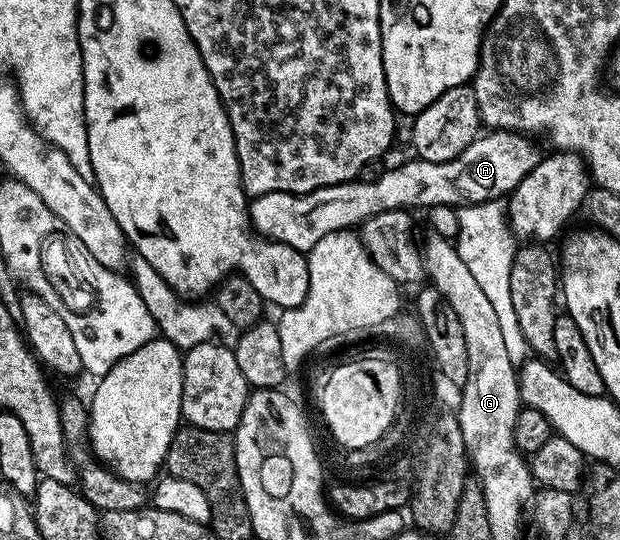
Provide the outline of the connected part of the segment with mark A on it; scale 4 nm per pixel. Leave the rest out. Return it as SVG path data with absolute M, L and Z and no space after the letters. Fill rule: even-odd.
M495 129L493 131L483 132L481 135L474 138L472 143L468 143L468 147L464 147L464 151L460 151L458 157L453 157L447 161L424 161L421 159L413 159L414 161L406 161L403 165L387 168L386 172L381 175L380 179L376 179L372 183L360 182L357 179L353 181L345 181L344 183L336 183L335 185L329 185L328 187L320 187L319 189L313 189L307 193L285 193L284 191L272 191L268 195L260 195L253 198L249 202L250 207L250 223L255 233L260 237L266 238L267 241L279 241L284 243L288 247L292 247L296 251L300 251L304 254L309 254L312 247L316 247L316 243L320 243L320 239L324 239L324 235L332 235L333 233L340 232L341 229L353 230L355 227L361 226L362 222L367 221L369 217L375 217L380 215L384 211L392 211L393 209L404 209L407 211L413 210L413 205L423 205L423 207L429 207L431 205L452 205L455 207L461 207L463 205L479 205L485 201L497 201L505 198L507 195L514 192L514 188L523 181L528 174L530 174L540 162L544 156L543 150L540 151L533 145L531 138L526 135L515 135L509 129Z

